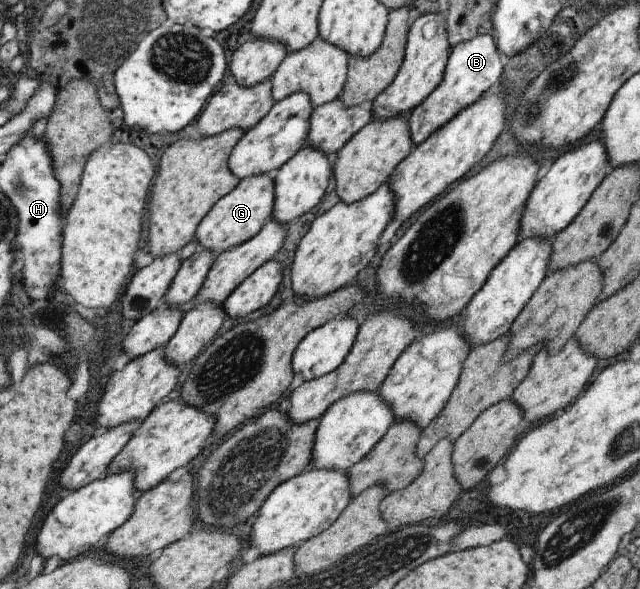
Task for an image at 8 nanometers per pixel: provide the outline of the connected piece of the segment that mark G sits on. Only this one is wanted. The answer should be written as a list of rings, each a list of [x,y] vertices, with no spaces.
[[[260,173],[240,180],[232,191],[210,207],[204,219],[200,219],[194,231],[194,241],[200,243],[204,249],[210,249],[216,255],[256,235],[264,222],[271,219],[275,190],[272,178],[271,173]]]

